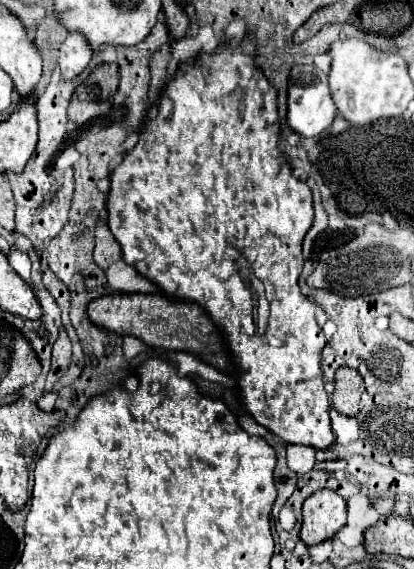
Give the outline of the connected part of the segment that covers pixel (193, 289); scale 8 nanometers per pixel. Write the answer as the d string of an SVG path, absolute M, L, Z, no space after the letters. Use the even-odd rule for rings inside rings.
M244 38L238 46L220 46L216 54L200 54L194 62L182 64L180 72L170 78L170 84L166 92L160 96L158 114L152 118L148 114L148 120L144 128L138 134L138 144L124 156L124 160L114 168L112 172L112 188L106 202L108 210L108 228L122 246L124 260L134 266L144 278L154 282L166 296L172 300L194 300L198 306L206 308L206 314L212 316L214 324L220 328L222 336L226 338L226 346L230 348L230 354L234 362L238 364L240 376L236 378L238 390L240 390L240 402L242 406L252 414L252 418L268 428L272 434L282 438L286 444L306 444L312 448L326 450L336 442L332 430L330 430L330 400L324 390L324 378L322 378L322 350L326 346L326 336L322 332L322 324L326 322L326 314L318 304L308 302L306 296L302 296L298 288L298 276L302 272L302 240L306 232L310 230L314 222L314 208L312 208L312 192L306 184L296 180L292 176L292 170L278 150L278 106L276 106L276 90L272 84L258 72L254 64L254 56L244 56L244 52L254 54L254 38ZM250 276L256 276L262 282L264 296L270 302L270 322L266 336L258 336L258 290L252 286Z

